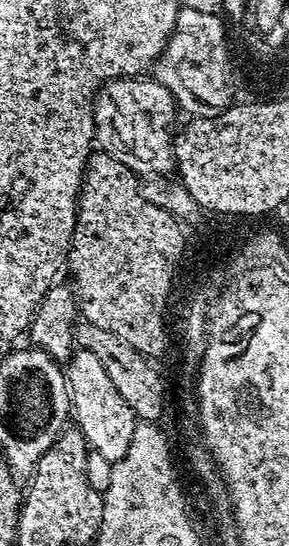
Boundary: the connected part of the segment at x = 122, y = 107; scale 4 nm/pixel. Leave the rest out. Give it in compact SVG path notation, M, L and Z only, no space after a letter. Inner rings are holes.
M155 78L109 80L100 85L94 103L95 143L99 151L118 158L122 166L140 178L167 177L176 168L174 133L177 131L178 105L166 86L162 86Z

